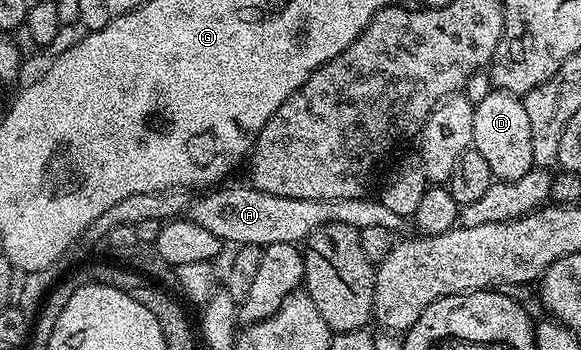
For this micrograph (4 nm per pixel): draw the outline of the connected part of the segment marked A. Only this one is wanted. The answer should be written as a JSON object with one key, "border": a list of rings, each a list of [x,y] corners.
{"border":[[[250,185],[223,188],[213,193],[191,199],[185,206],[185,218],[217,236],[220,241],[236,245],[259,245],[264,248],[273,243],[300,243],[310,234],[329,223],[349,224],[355,229],[365,227],[389,228],[398,231],[401,220],[395,212],[386,208],[380,199],[372,197],[353,200],[319,201],[300,200],[293,197],[275,197]]]}

